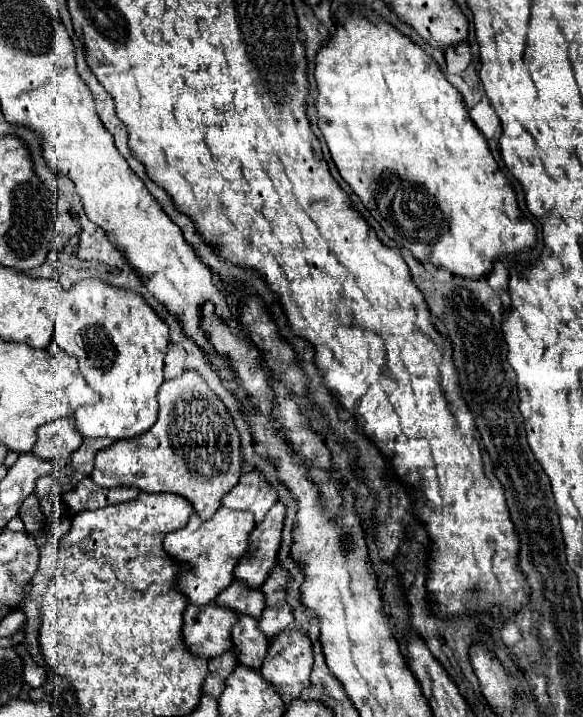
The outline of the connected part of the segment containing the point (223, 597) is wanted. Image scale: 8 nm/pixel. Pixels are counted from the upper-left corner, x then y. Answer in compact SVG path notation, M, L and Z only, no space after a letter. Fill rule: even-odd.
M233 581L227 589L223 589L223 593L219 593L215 605L233 609L239 617L249 615L253 619L259 619L263 611L263 595L259 593L259 589L249 589L241 581Z

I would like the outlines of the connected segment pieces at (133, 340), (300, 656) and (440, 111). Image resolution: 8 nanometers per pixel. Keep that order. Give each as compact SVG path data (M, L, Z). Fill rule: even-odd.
M83 279L57 299L53 341L79 361L87 385L101 395L97 405L79 407L73 415L81 437L131 439L149 431L157 421L157 391L163 385L163 359L169 329L155 311L129 289L111 287L99 279Z
M283 631L279 633L279 637L271 639L269 651L263 659L261 665L261 675L263 679L275 689L275 693L279 693L283 699L295 699L301 697L303 689L309 687L309 673L311 673L311 665L313 665L313 651L311 651L311 641L303 631Z
M367 9L347 11L345 19L337 21L337 33L329 39L327 47L323 47L317 55L315 81L317 81L317 89L319 89L319 97L317 97L319 129L325 137L325 141L327 141L327 147L331 151L333 163L337 165L337 171L341 173L343 181L347 181L347 185L353 189L353 193L361 199L361 203L369 209L369 213L377 219L377 223L383 227L383 231L397 245L407 247L415 255L415 259L423 261L423 263L431 263L433 267L445 269L445 271L449 271L451 275L457 275L457 277L483 279L493 271L495 263L503 255L507 255L507 253L529 253L535 247L535 243L537 243L535 225L519 209L513 187L505 179L503 171L497 167L497 163L495 163L495 159L493 159L493 155L487 147L487 139L483 137L483 133L471 121L471 117L469 117L469 113L463 105L461 95L443 77L437 63L423 49L413 45L409 41L409 37L401 35L397 29L393 29L389 23L385 23L379 15L375 15Z

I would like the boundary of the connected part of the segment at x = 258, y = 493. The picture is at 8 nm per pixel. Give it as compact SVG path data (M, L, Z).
M251 471L239 479L235 489L223 497L225 509L241 509L255 515L255 523L263 521L265 513L277 503L277 493L267 485L259 471Z

